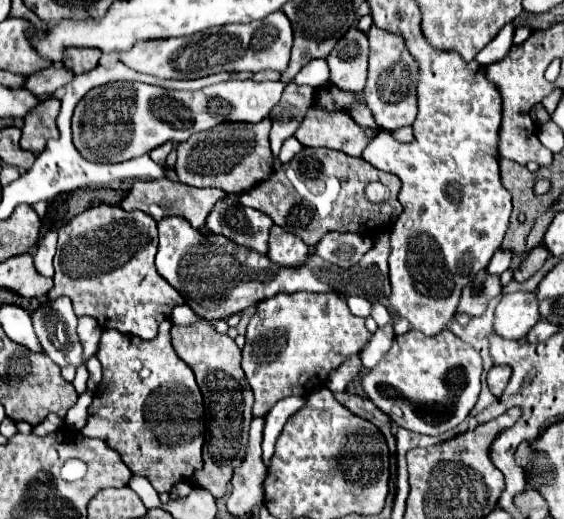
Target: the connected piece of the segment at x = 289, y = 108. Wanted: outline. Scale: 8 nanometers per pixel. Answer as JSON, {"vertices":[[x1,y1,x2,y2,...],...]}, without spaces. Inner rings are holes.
{"vertices":[[291,82,287,84,279,104,271,110,269,118,273,120,273,128,270,131,269,141,271,152,273,152,273,168,279,162,281,144,299,128,311,104,313,104,313,88,297,86]]}

